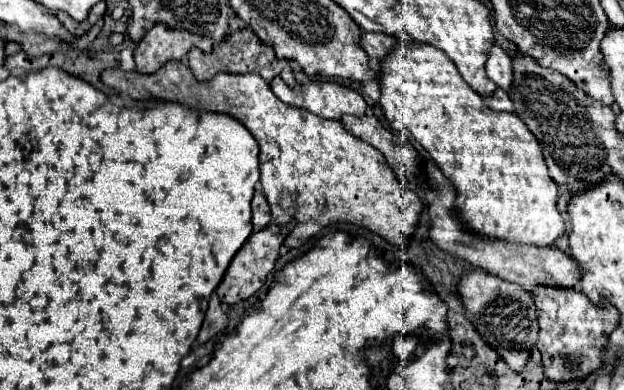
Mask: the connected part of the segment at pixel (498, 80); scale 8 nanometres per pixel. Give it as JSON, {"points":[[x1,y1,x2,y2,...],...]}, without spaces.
{"points":[[497,44,491,46,489,58,487,58,487,74,499,88,503,88,505,92,511,92,511,58]]}

